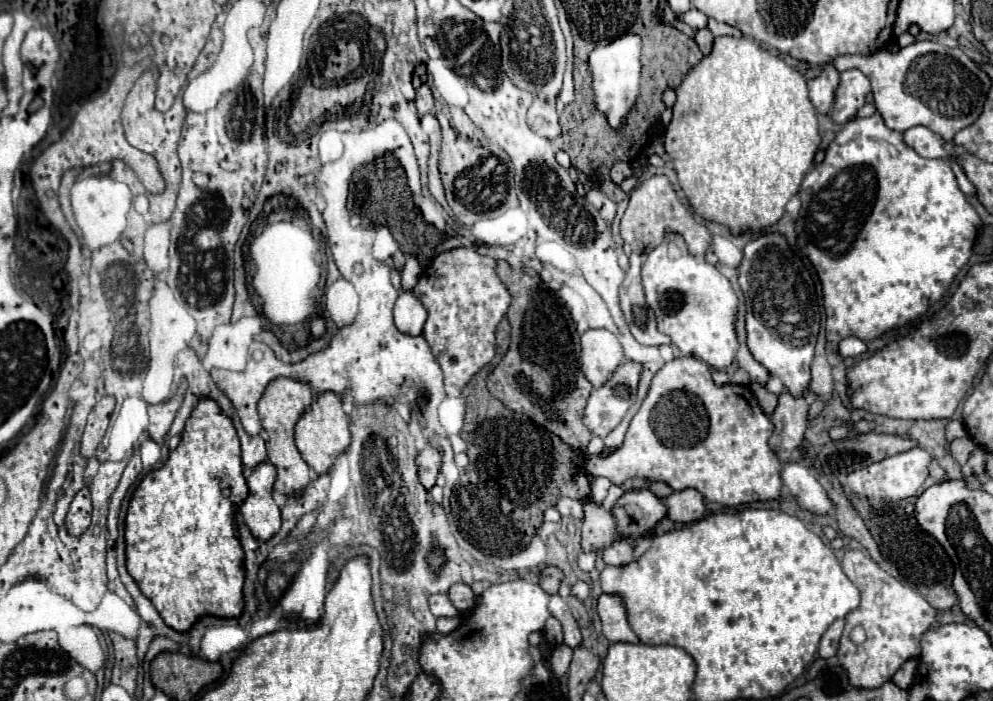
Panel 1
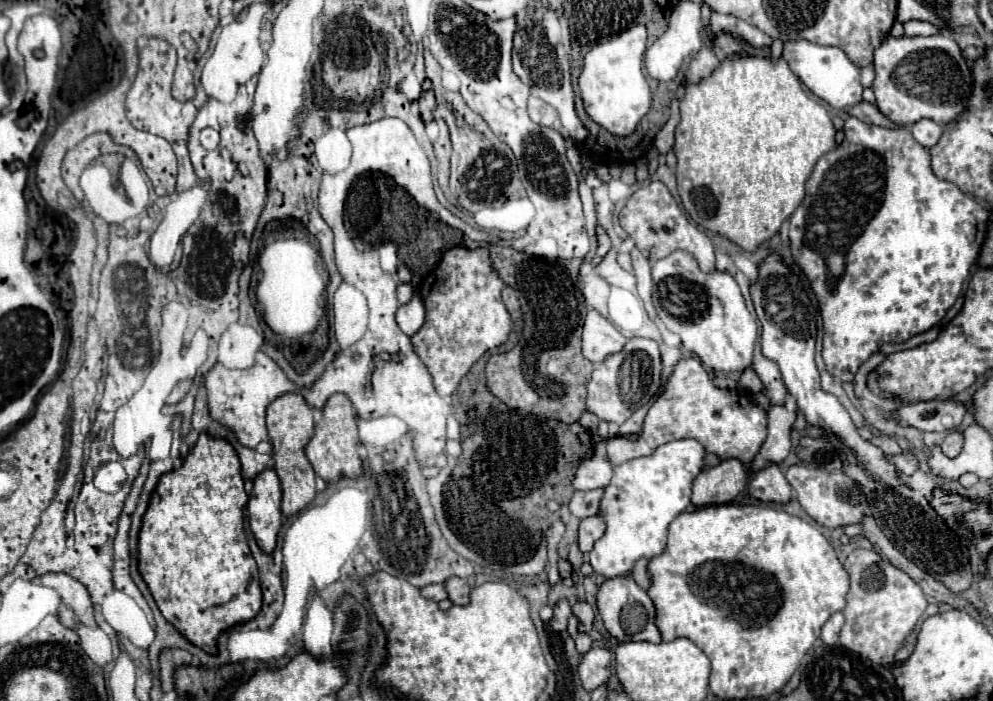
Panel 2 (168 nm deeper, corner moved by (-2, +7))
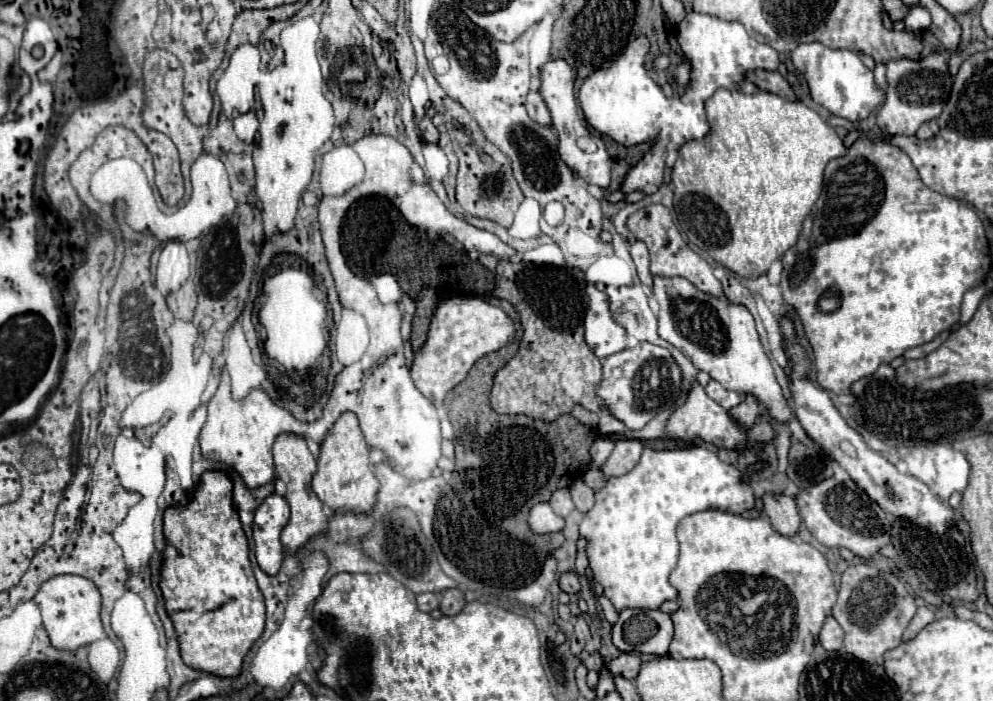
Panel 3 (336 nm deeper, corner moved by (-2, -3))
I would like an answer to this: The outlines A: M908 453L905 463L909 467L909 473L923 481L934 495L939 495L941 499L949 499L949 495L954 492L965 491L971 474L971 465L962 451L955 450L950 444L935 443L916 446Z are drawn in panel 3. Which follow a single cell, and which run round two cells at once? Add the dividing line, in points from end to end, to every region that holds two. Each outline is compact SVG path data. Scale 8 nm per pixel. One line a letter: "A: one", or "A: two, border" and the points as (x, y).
A: one

